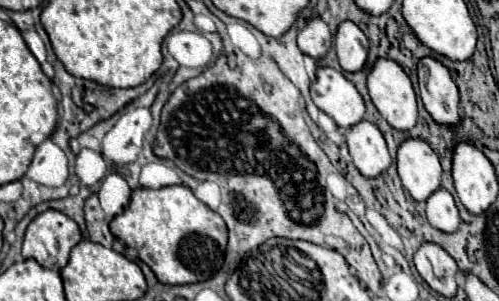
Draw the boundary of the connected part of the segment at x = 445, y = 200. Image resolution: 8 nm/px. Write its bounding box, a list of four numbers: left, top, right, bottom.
[427,186,459,232]

